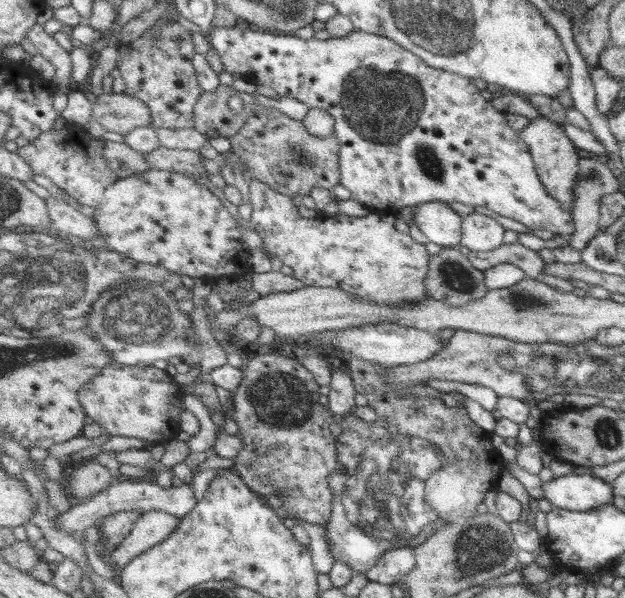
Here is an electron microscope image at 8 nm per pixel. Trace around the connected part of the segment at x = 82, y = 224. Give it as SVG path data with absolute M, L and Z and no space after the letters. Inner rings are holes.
M50 197L47 201L54 226L60 233L72 234L90 241L99 235L100 228L95 218L89 217L78 208L72 207L67 202L59 201L59 199Z

